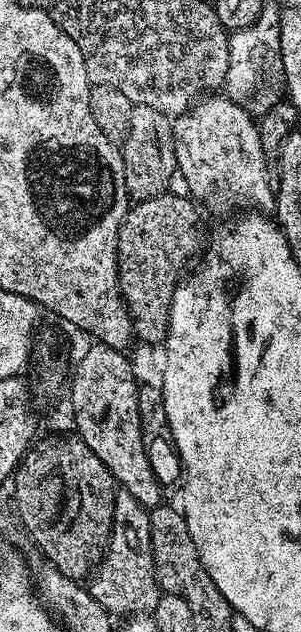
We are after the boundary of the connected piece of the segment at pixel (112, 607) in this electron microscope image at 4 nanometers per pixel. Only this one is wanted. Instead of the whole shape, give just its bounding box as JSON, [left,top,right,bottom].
[89,491,161,615]

